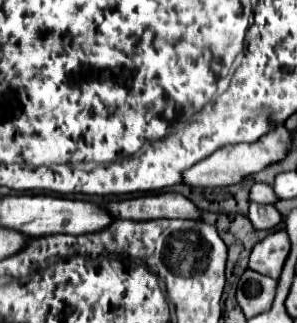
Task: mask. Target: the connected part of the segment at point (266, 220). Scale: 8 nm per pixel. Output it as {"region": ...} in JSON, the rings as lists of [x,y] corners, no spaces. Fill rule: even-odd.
{"region":[[[251,203],[249,207],[249,219],[255,229],[273,229],[281,223],[281,215],[273,205],[257,205]]]}

